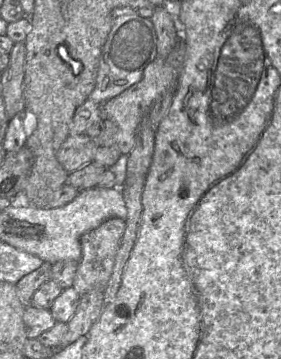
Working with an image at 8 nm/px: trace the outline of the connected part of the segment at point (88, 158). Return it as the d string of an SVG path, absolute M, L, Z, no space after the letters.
M86 133L69 135L56 156L63 168L71 173L94 161L94 144Z

